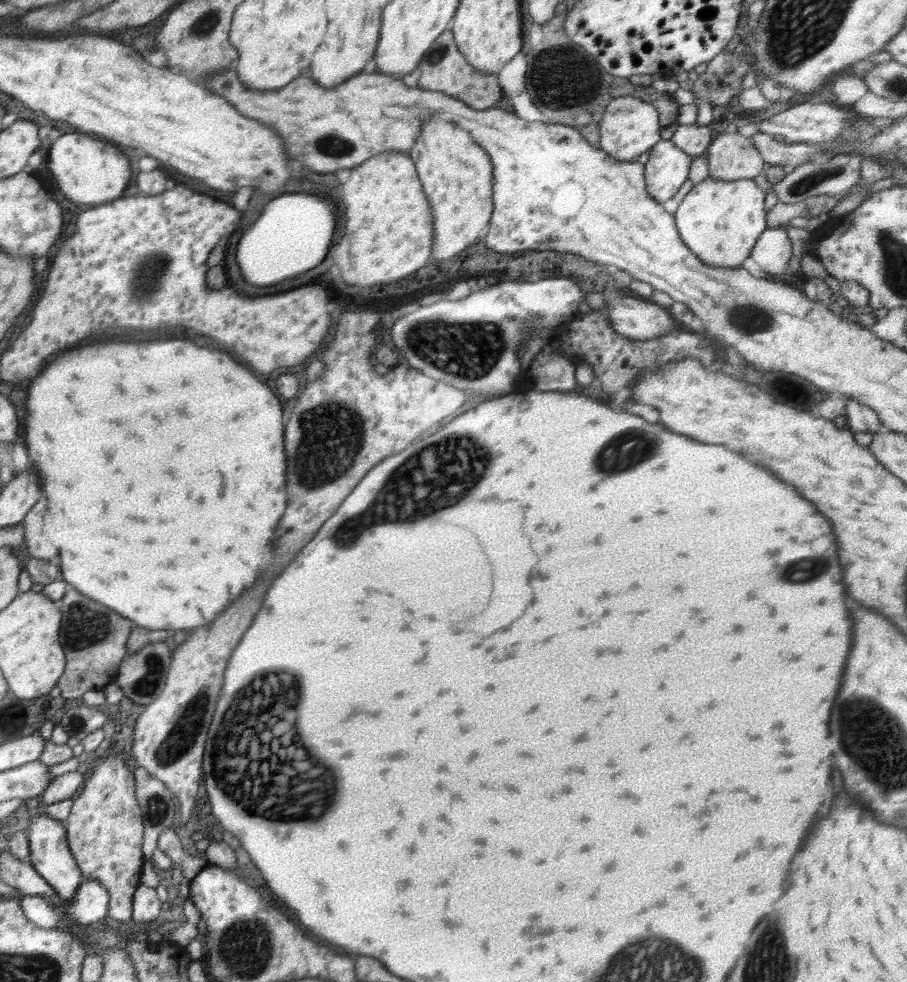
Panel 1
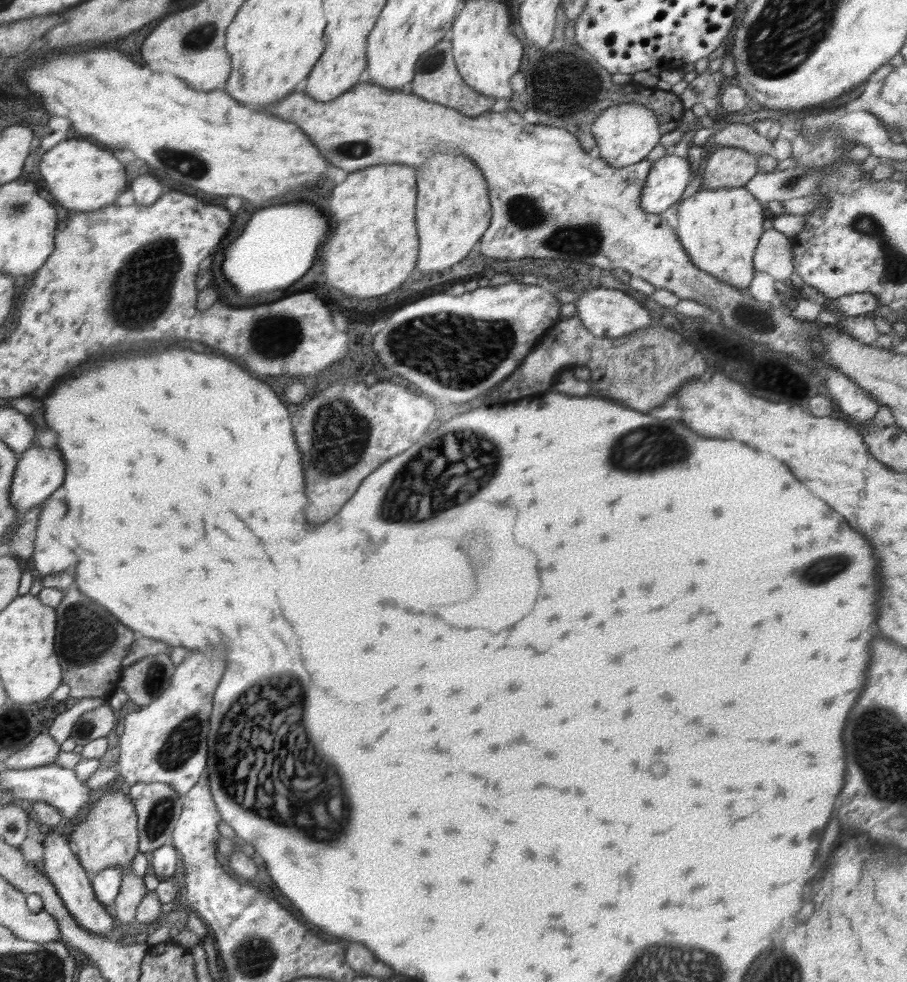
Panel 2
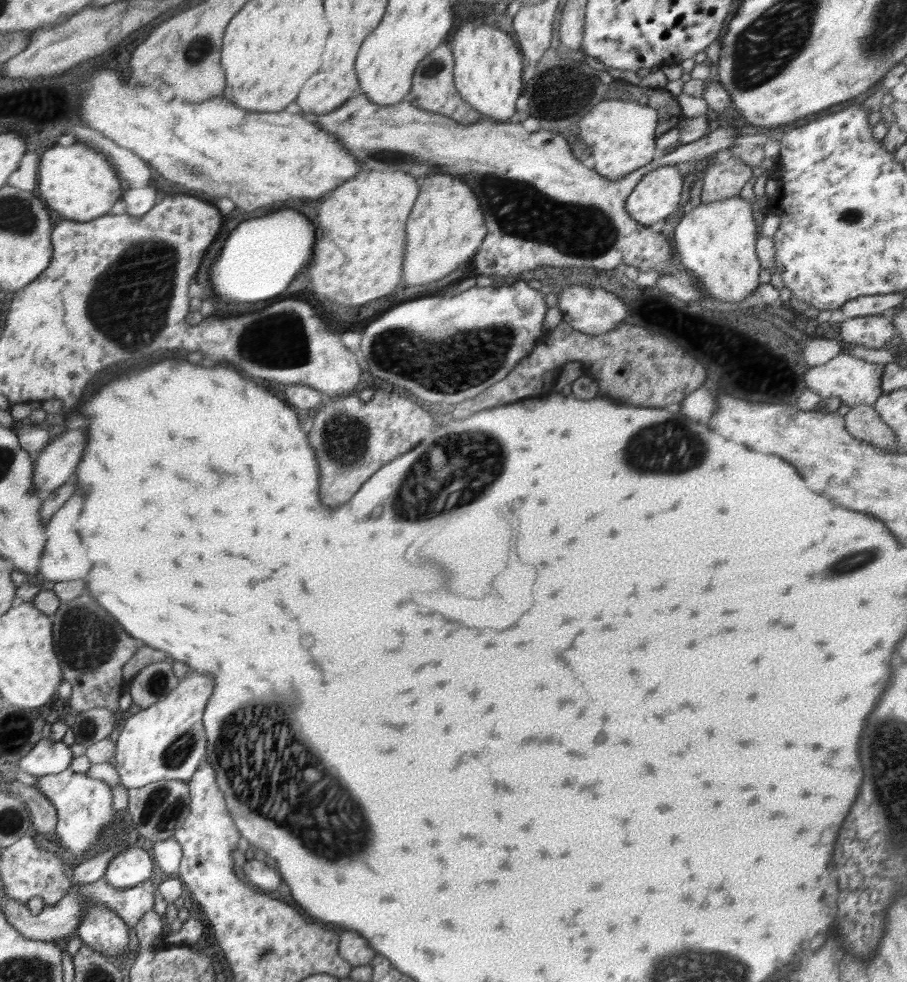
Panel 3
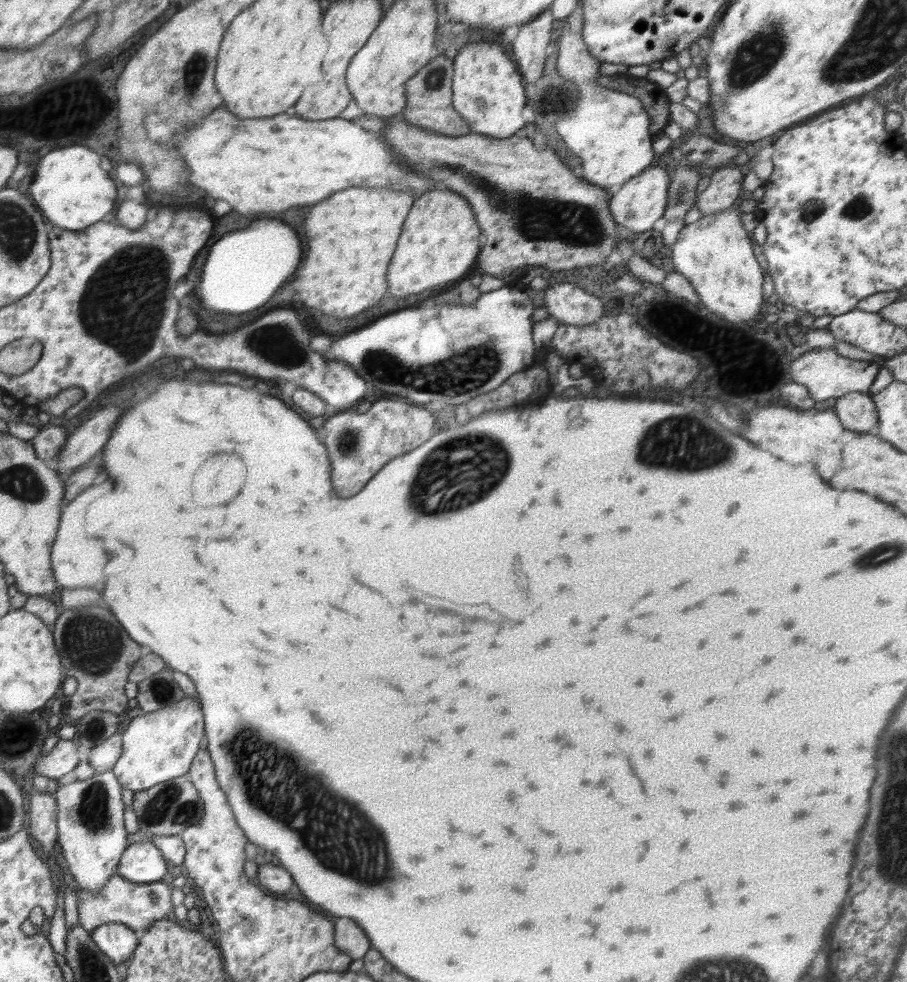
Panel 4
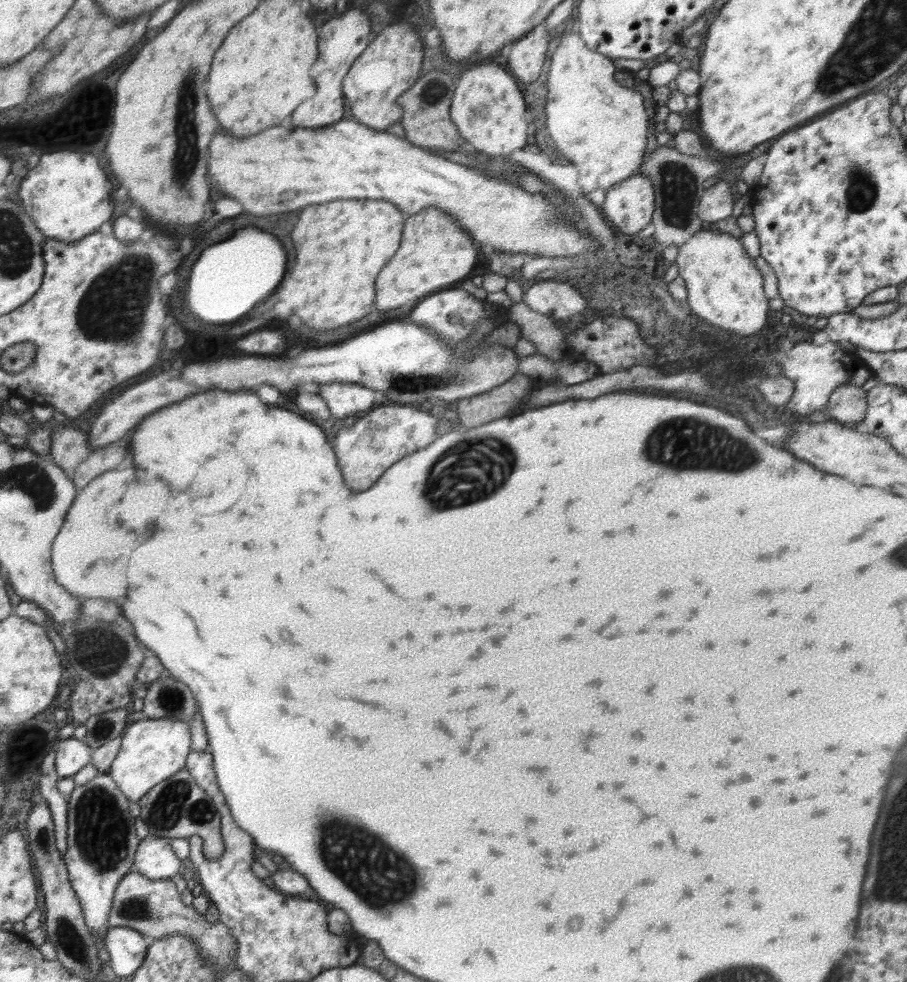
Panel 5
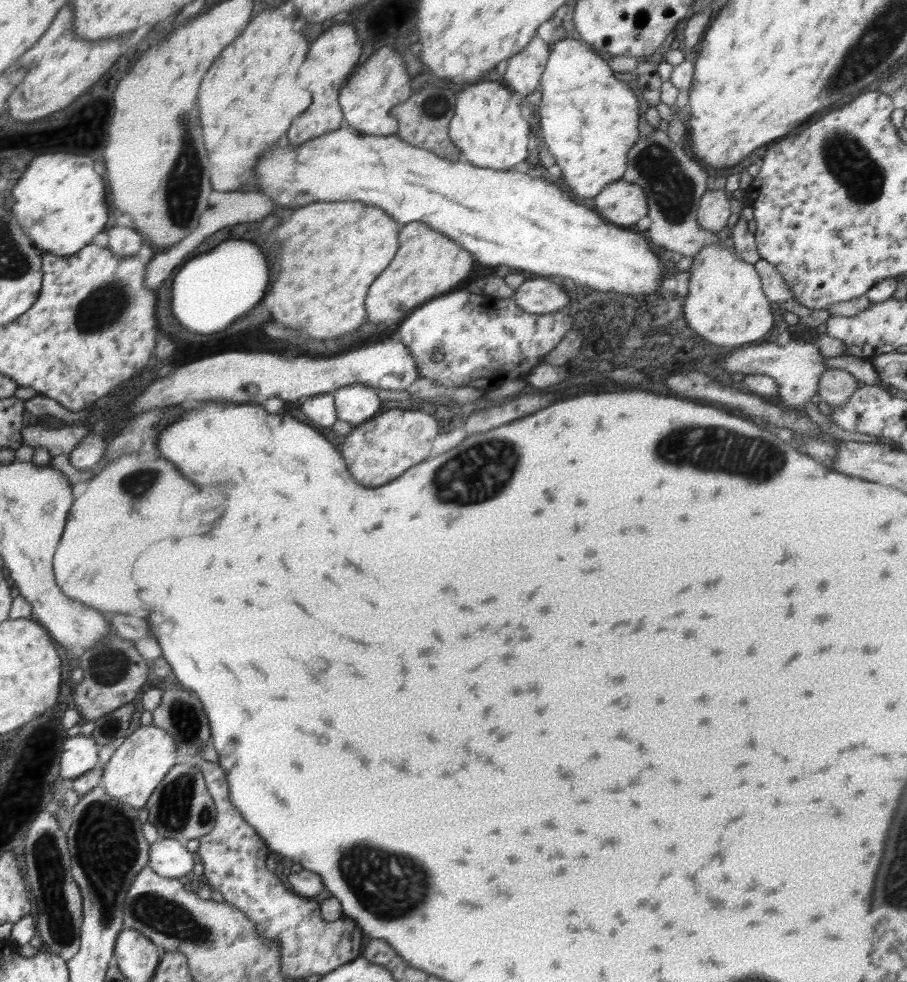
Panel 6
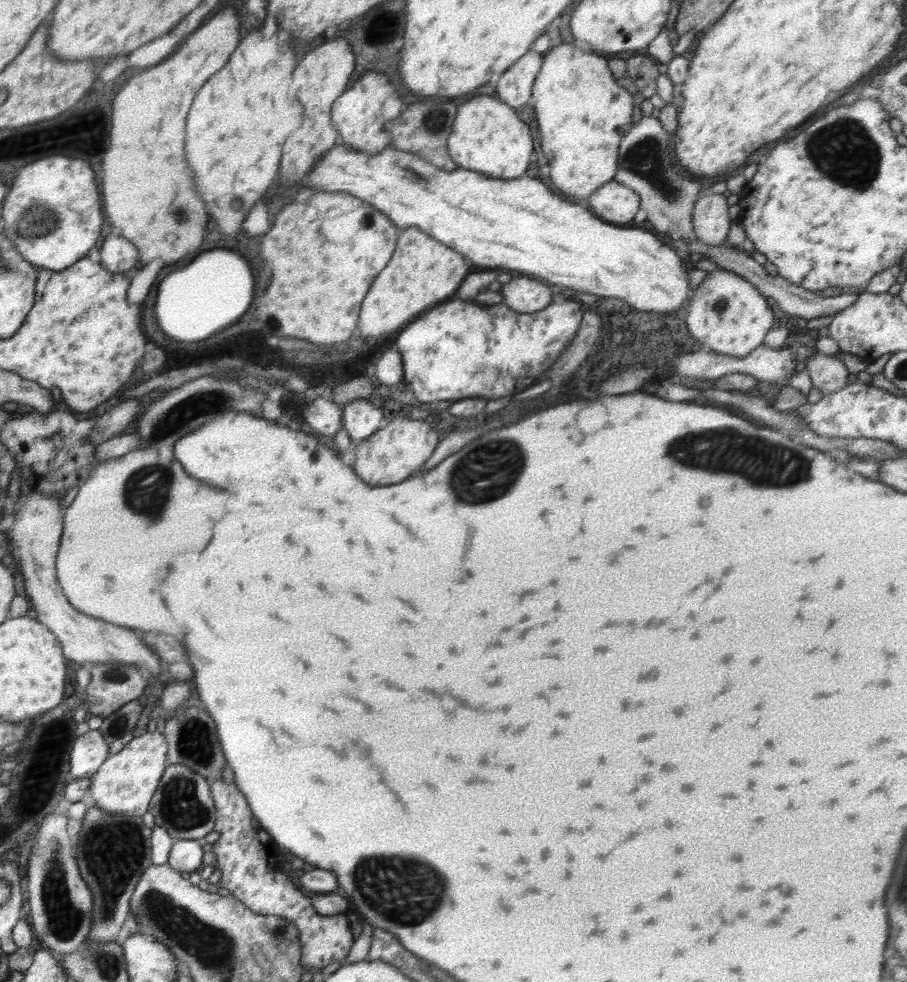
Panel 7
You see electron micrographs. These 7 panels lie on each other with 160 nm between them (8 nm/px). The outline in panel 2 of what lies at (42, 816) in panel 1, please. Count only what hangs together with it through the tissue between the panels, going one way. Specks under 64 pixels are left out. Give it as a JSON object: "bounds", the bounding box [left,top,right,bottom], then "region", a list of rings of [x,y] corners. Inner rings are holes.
{"bounds":[42,831,113,934],"region":[[[50,831],[49,834],[45,835],[42,846],[44,847],[42,872],[49,879],[49,882],[57,888],[58,896],[61,897],[74,920],[91,933],[110,934],[113,928],[112,910],[108,910],[108,907],[95,898],[91,885],[91,875],[85,871],[85,867],[77,859],[76,852],[70,842],[63,835]]]}

